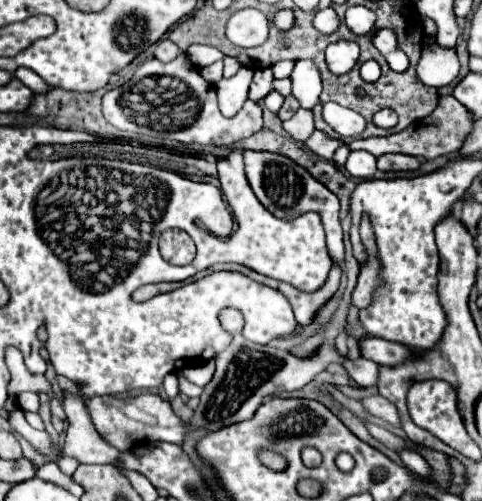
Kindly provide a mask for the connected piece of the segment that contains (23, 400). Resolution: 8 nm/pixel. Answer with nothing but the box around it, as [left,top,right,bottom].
[17,392,39,412]

